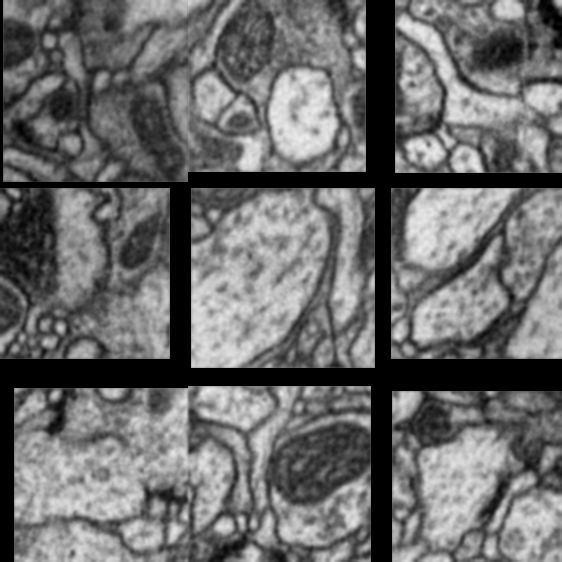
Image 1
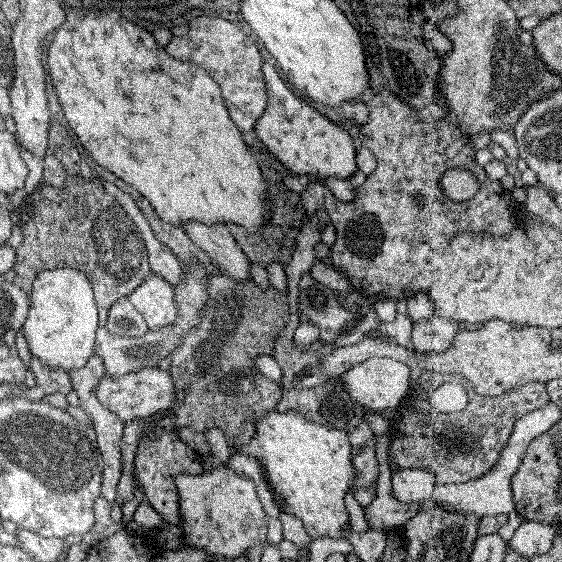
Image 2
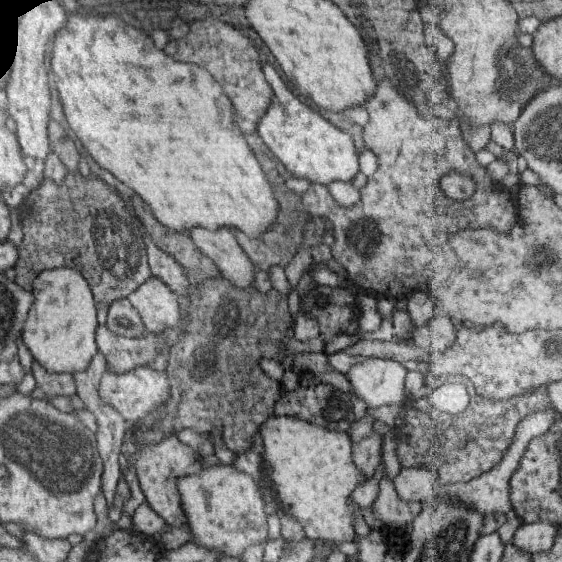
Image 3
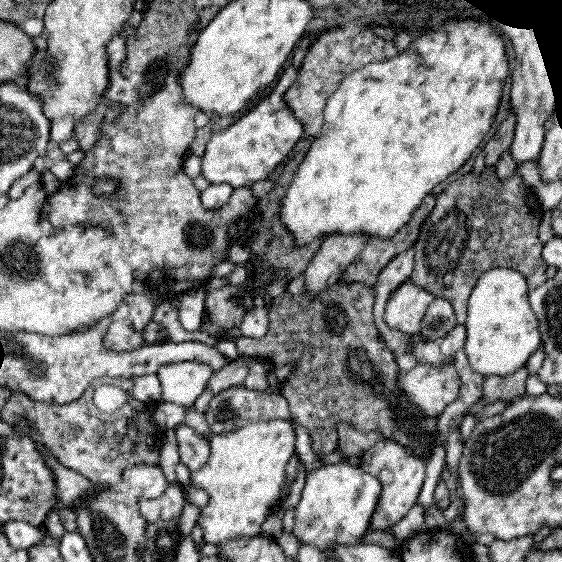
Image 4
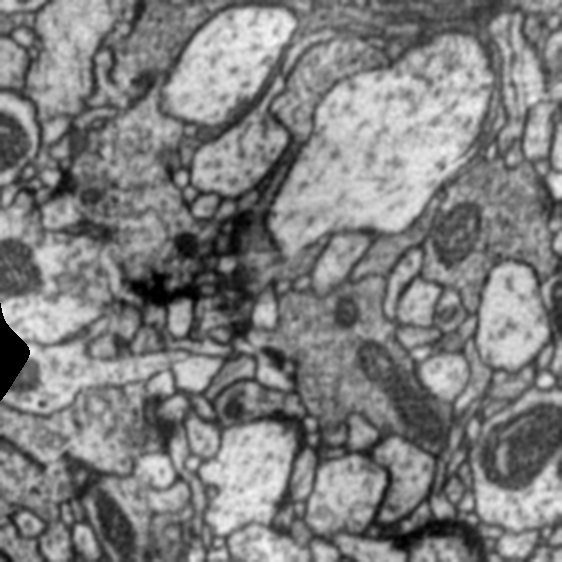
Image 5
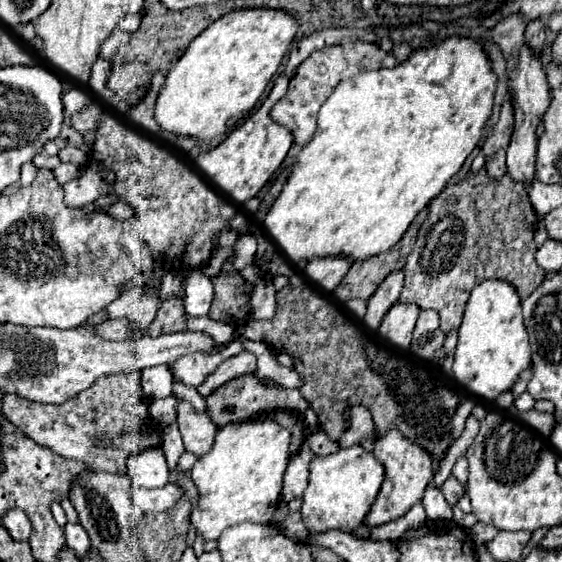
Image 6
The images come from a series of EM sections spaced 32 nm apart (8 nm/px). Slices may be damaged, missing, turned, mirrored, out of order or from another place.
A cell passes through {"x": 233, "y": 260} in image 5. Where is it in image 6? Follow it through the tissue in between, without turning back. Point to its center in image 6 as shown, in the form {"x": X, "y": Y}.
{"x": 244, "y": 252}

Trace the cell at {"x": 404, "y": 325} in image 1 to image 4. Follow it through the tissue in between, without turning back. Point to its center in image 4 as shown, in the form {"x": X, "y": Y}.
{"x": 192, "y": 165}

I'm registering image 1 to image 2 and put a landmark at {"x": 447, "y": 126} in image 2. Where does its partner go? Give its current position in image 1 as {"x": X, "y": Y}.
{"x": 96, "y": 297}

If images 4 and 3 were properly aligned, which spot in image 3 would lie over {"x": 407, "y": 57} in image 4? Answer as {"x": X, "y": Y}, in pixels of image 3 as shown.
{"x": 154, "y": 57}

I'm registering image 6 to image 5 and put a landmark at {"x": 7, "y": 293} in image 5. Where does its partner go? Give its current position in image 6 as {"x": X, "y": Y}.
{"x": 26, "y": 274}

